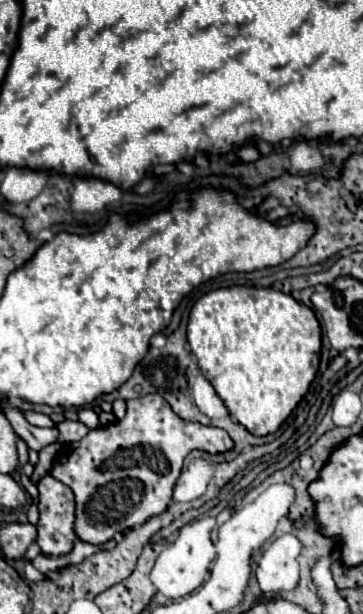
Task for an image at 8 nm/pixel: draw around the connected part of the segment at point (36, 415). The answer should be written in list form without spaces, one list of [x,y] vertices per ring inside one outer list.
[[[28,410],[28,412],[24,412],[24,416],[26,416],[26,420],[28,420],[30,424],[34,424],[34,426],[40,426],[40,428],[44,428],[44,426],[54,426],[54,422],[52,422],[46,414]]]

